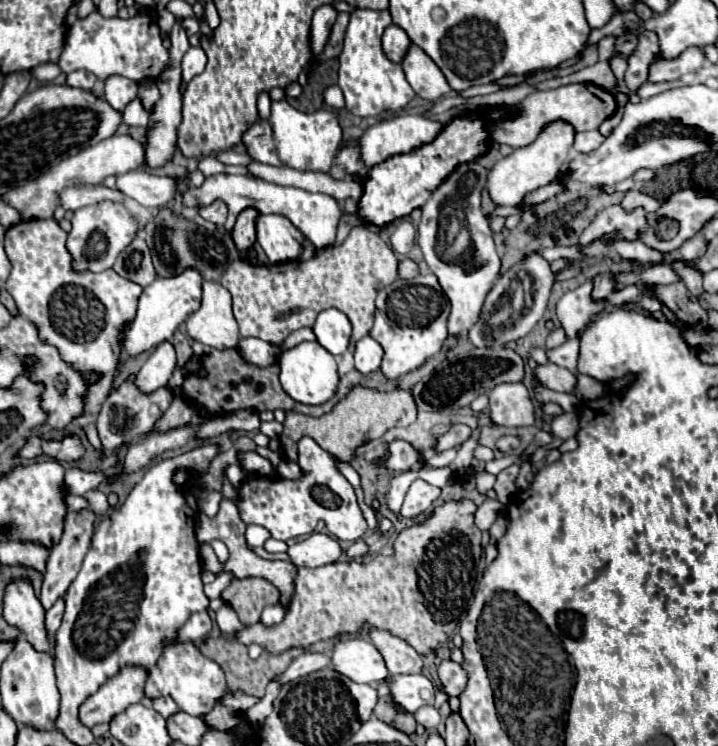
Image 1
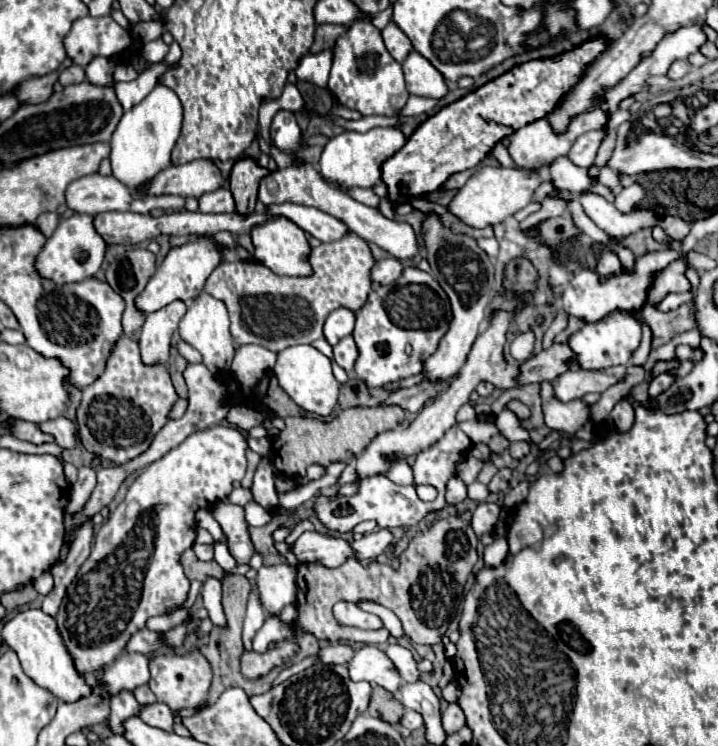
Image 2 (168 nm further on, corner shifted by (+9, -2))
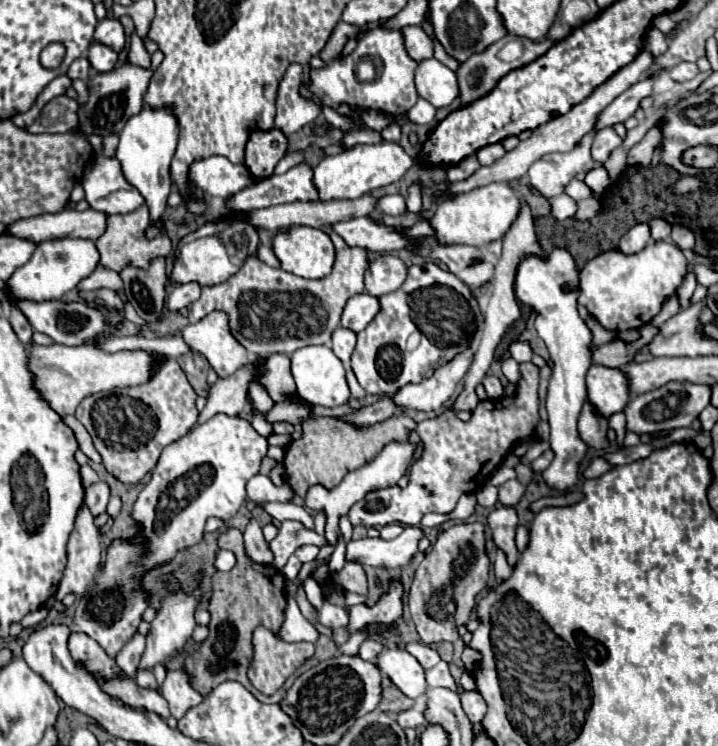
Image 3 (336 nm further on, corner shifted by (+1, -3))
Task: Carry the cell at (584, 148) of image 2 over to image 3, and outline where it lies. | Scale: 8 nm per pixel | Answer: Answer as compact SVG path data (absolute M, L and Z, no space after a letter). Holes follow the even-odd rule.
M603 127L597 131L595 135L595 141L593 141L593 147L591 147L591 155L593 155L593 161L603 165L609 157L609 153L621 145L621 137L613 131L613 127Z

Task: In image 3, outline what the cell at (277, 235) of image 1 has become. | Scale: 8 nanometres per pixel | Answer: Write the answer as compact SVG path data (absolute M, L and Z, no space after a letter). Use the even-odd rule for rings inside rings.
M297 225L275 233L273 253L281 269L305 279L321 279L333 267L335 247L321 229Z

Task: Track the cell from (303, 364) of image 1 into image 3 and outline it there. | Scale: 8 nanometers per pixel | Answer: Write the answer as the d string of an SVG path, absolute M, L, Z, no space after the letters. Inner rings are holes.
M327 345L301 347L301 351L295 351L291 355L291 375L297 383L297 395L311 405L337 407L337 405L343 405L351 397L347 381L345 381L343 363Z

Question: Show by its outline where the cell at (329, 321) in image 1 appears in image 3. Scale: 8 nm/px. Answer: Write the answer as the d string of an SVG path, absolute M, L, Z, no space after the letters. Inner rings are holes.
M367 293L355 295L353 299L349 299L349 303L343 309L341 325L359 333L371 323L371 319L377 315L377 311L379 311L377 297L371 297Z

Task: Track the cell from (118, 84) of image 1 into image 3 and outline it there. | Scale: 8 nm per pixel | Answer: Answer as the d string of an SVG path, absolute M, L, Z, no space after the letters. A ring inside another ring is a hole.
M93 43L93 45L89 47L89 63L91 63L91 67L93 67L95 71L99 71L99 73L109 73L109 71L113 71L117 59L119 59L119 55L117 55L113 49L105 47L105 45Z

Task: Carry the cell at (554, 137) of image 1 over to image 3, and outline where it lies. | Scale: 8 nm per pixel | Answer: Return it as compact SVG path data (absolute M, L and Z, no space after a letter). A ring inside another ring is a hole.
M489 183L443 201L435 211L431 225L437 231L435 237L439 239L439 243L465 243L483 247L489 241L501 239L509 231L509 227L519 215L519 209L521 199L507 183Z

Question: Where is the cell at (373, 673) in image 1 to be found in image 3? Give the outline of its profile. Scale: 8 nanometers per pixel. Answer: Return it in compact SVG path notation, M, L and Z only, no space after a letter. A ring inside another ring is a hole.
M405 649L381 651L375 659L375 667L383 675L387 675L399 687L399 691L403 691L411 699L421 697L427 689L423 667Z

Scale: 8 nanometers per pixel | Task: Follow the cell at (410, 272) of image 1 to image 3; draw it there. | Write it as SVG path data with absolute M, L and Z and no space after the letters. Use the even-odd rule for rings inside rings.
M381 255L365 273L365 289L367 293L381 297L389 291L395 291L401 287L401 283L407 279L407 265L393 255Z

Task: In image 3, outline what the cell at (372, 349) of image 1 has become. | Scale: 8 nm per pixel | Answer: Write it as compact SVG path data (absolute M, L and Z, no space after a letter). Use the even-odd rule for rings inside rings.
M337 327L337 331L333 331L333 351L343 361L345 367L351 363L355 343L357 343L357 335L353 331L345 327Z

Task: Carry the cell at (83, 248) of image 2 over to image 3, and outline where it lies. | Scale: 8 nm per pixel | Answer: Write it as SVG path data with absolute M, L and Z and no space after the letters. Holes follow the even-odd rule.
M55 239L39 243L31 261L25 267L19 267L9 279L9 291L15 299L33 299L33 301L47 301L47 299L61 299L67 291L75 289L79 281L89 277L99 267L99 249L91 239Z

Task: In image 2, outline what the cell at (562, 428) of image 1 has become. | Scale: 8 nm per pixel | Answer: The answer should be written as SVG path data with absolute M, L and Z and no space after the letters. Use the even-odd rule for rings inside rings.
M541 382L541 396L543 396L543 414L545 424L551 430L561 430L567 434L575 434L583 428L589 420L589 408L599 400L599 394L585 394L573 402L559 402L553 396L553 388L549 382Z

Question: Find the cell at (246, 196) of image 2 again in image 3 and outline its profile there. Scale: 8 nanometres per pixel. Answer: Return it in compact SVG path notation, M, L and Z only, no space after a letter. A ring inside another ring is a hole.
M273 129L273 131L255 131L249 137L247 151L245 151L245 165L255 181L263 181L273 175L275 165L287 151L287 137Z

